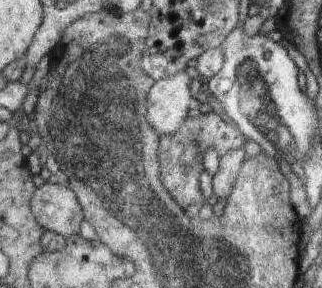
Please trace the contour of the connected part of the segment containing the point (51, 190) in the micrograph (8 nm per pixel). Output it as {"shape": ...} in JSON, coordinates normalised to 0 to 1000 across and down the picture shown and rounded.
{"shape":[[[146,632],[112,653],[96,688],[96,733],[130,792],[202,826],[242,809],[245,774],[261,760],[233,667],[189,635]]]}

